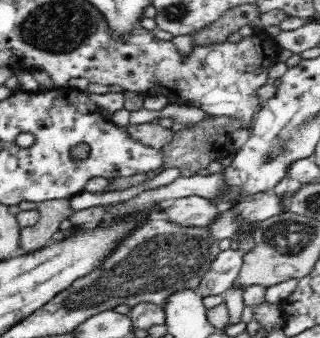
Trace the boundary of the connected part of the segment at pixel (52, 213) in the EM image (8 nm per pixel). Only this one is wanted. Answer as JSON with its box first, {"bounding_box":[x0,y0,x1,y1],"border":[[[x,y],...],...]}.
{"bounding_box":[18,198,69,254],"border":[[[69,198],[59,200],[46,200],[37,203],[39,220],[35,225],[22,228],[18,240],[18,254],[33,254],[41,248],[48,248],[59,224],[69,218]]]}

